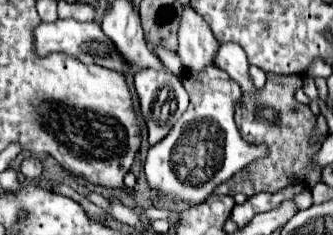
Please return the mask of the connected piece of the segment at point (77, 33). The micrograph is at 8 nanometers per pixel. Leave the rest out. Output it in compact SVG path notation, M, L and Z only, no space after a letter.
M59 18L59 20L49 22L49 24L41 22L35 28L35 42L33 42L33 46L35 46L39 56L47 56L51 52L61 52L61 54L77 58L83 64L99 64L99 66L105 66L109 70L117 70L117 72L123 72L123 74L133 72L123 62L123 58L117 54L113 42L109 42L109 38L103 34L101 26L95 24L95 22L77 22L73 18L67 18L67 20Z

